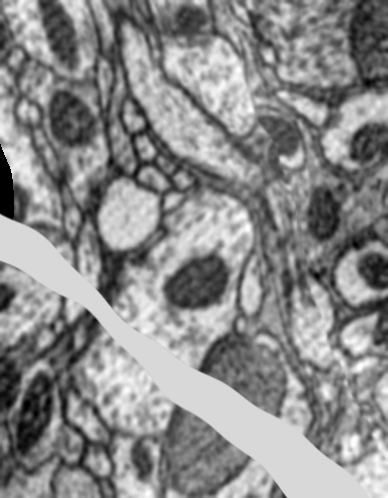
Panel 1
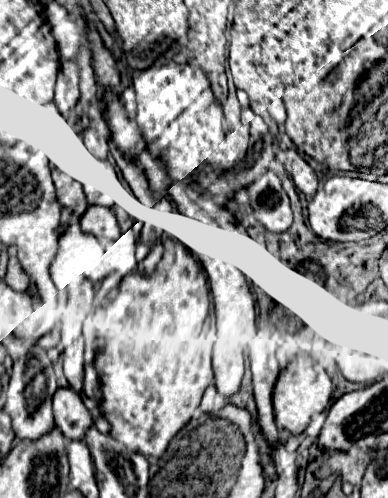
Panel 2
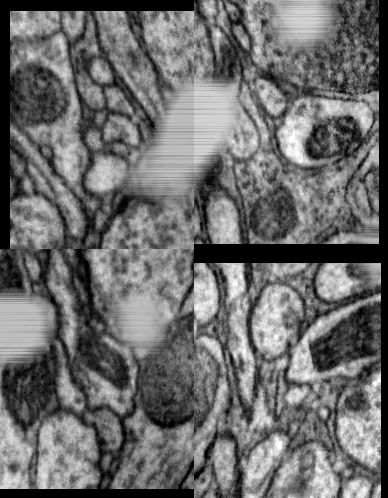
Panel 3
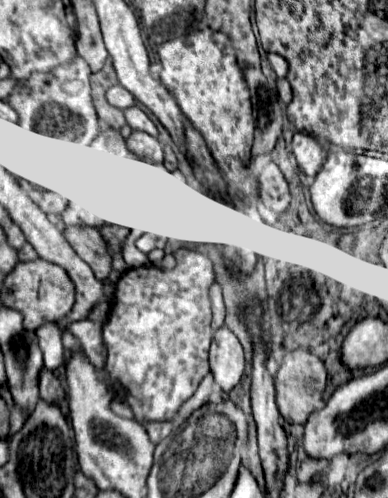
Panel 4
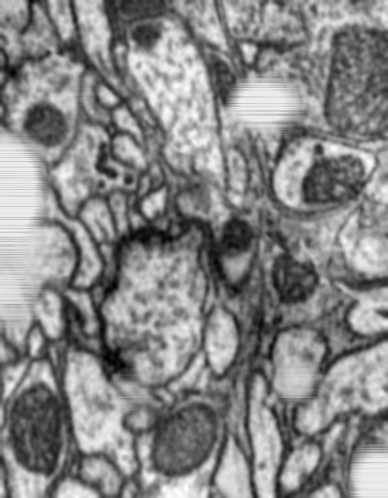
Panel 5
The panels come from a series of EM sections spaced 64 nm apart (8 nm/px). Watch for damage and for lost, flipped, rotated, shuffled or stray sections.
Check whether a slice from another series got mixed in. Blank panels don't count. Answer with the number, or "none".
none

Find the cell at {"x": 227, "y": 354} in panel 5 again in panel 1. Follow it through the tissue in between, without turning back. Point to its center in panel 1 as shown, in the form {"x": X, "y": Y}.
{"x": 252, "y": 291}

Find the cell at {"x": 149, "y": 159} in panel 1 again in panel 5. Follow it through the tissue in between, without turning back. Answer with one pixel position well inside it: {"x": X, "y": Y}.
{"x": 125, "y": 121}

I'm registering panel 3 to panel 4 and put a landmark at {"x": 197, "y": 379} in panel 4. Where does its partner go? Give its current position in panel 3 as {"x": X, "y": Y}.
{"x": 181, "y": 298}

